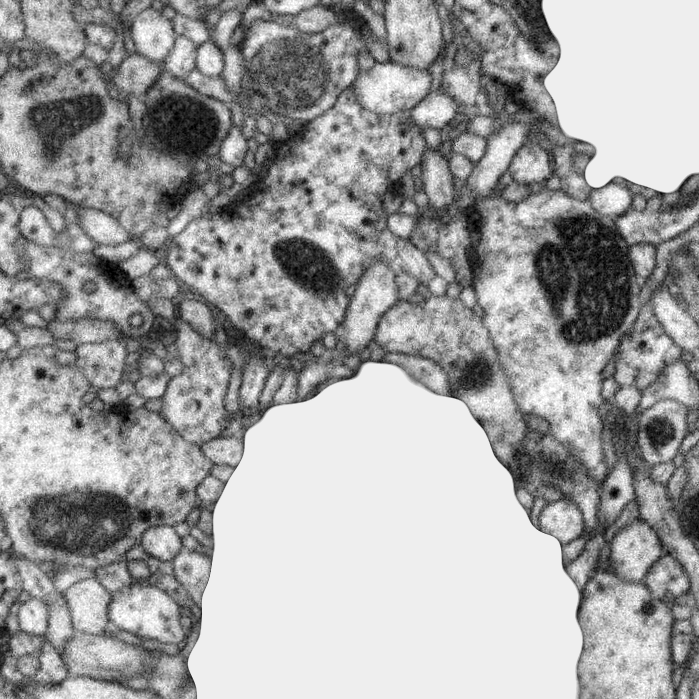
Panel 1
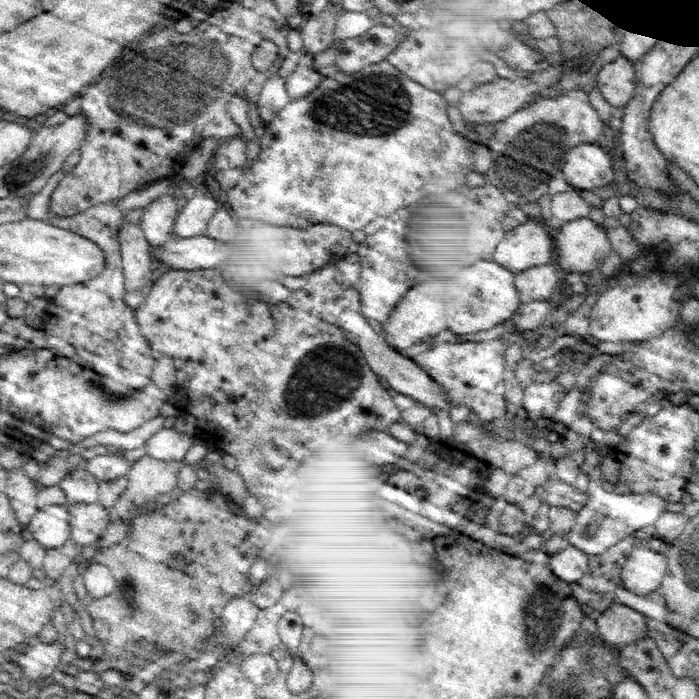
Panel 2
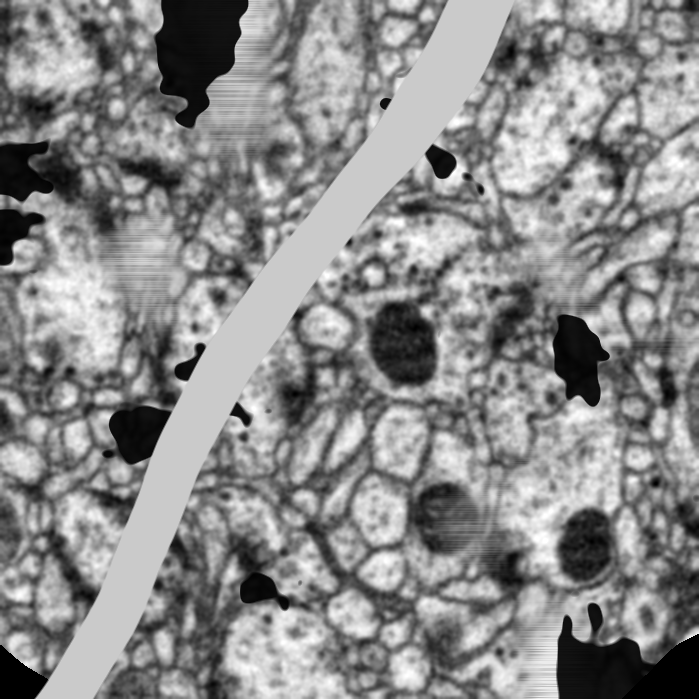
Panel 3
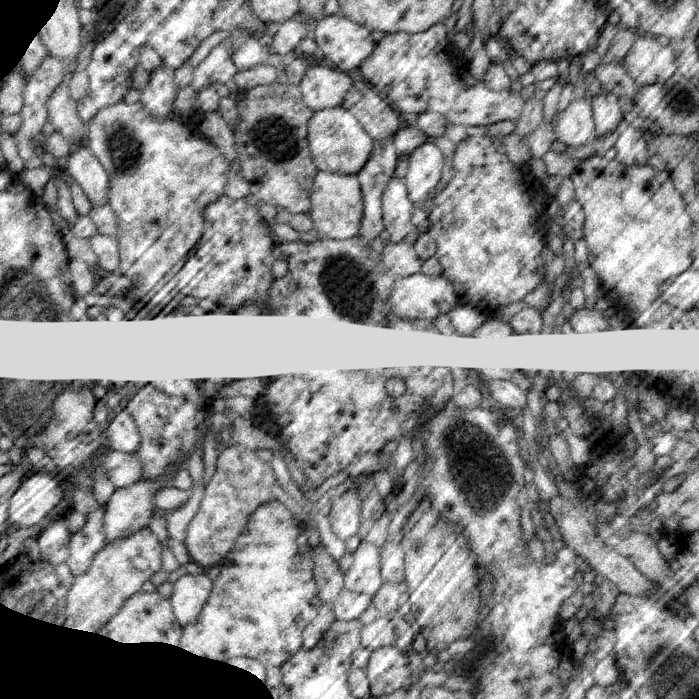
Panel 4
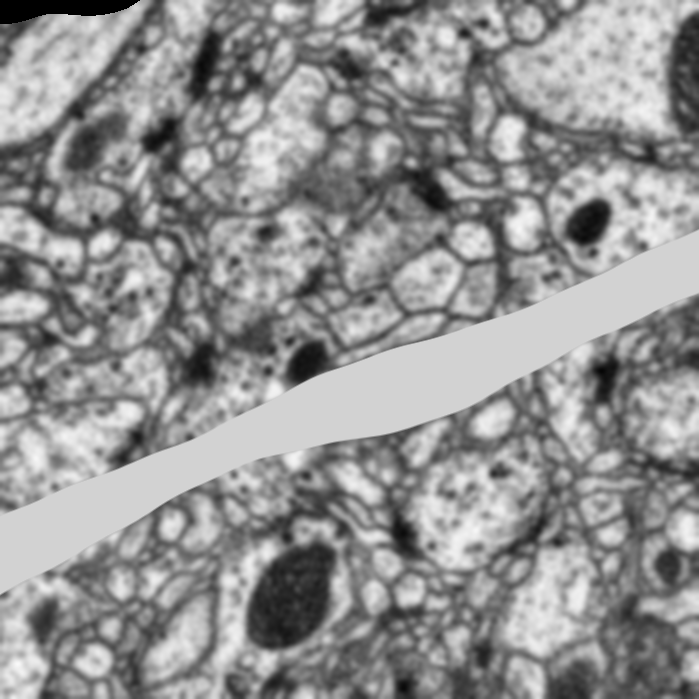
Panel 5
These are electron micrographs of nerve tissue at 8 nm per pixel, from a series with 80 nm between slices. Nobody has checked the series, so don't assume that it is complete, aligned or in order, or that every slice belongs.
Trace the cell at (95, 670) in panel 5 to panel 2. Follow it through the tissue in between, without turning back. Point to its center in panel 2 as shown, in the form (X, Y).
(50, 524)

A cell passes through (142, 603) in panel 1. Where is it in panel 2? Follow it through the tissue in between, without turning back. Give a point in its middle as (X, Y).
(644, 569)

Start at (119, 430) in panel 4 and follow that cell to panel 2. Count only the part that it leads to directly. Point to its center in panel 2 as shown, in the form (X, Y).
(158, 219)

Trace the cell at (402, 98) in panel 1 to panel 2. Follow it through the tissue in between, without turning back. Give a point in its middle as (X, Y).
(135, 253)

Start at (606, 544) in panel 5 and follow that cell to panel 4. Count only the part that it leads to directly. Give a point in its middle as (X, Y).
(606, 117)

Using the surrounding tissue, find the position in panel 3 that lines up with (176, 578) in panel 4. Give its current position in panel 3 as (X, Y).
(630, 147)

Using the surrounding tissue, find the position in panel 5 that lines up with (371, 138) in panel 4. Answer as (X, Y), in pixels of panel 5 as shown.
(457, 302)

